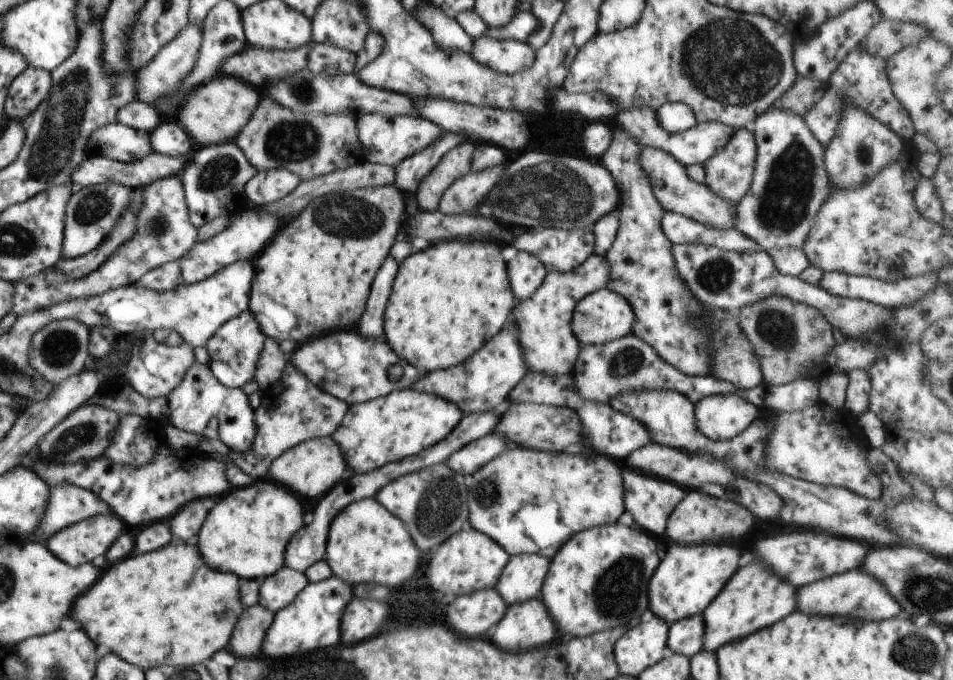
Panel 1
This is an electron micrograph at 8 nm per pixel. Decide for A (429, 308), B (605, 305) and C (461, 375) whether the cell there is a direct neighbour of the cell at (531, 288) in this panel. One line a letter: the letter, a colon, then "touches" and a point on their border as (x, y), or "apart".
A: touches (508, 281)
B: apart
C: apart

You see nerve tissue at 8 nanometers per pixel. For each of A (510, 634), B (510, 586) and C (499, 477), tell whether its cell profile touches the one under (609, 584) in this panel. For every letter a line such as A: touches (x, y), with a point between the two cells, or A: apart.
A: touches (550, 616)
B: touches (544, 578)
C: touches (580, 531)

